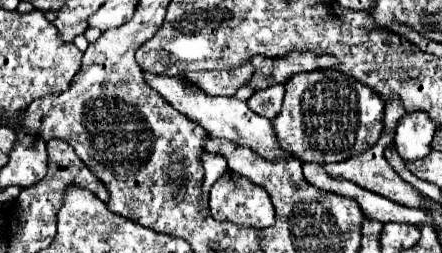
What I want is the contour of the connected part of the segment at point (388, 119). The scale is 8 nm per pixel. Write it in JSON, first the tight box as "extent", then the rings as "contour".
{"extent":[385,101,405,131],"contour":[[[389,101],[385,109],[385,131],[395,129],[397,121],[405,115],[405,109],[401,109],[401,101]]]}

